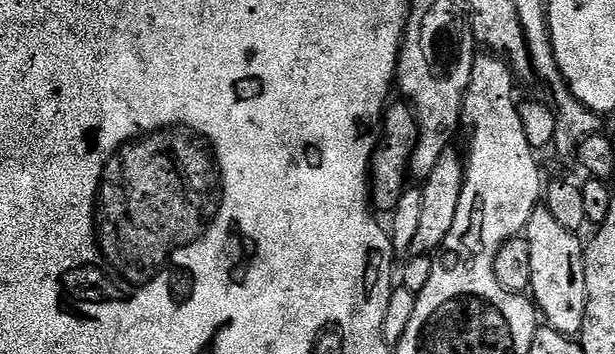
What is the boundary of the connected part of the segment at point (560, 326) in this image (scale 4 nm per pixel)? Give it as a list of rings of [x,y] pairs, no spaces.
[[[543,207],[532,212],[522,236],[530,243],[530,297],[543,324],[567,337],[579,338],[586,315],[586,267],[581,238],[566,231]]]

